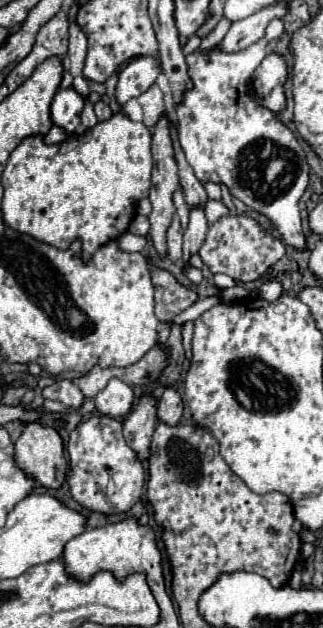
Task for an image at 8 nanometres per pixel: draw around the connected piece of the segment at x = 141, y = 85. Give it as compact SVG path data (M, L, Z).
M138 57L134 59L118 77L116 85L116 101L122 107L128 99L142 95L158 77L160 67L154 57Z

